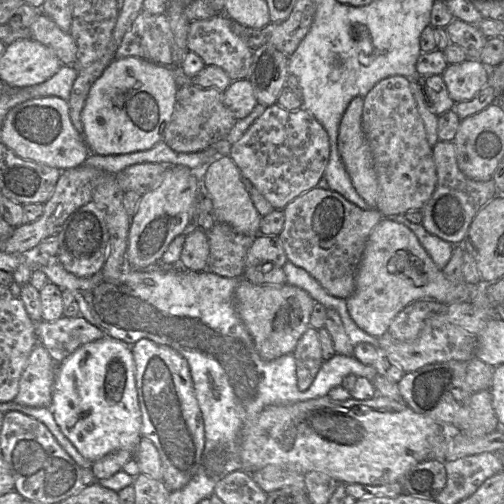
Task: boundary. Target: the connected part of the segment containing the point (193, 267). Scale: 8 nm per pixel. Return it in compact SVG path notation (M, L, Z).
M190 228L185 233L179 266L188 271L202 272L207 269L210 248L207 234L200 228Z

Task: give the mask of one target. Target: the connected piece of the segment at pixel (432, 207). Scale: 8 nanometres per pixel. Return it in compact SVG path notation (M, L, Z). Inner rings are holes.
M439 140L433 147L437 184L429 200L422 207L422 225L431 234L452 244L459 244L465 238L469 227L479 212L490 200L499 194L492 179L486 181L467 177L459 168L453 141Z

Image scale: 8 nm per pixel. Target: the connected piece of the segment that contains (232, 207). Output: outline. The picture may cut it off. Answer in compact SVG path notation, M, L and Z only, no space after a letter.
M229 156L220 157L209 163L198 174L202 181L202 194L208 195L212 200L217 223L228 224L236 231L253 237L261 235L260 223L263 216L255 207L240 170Z

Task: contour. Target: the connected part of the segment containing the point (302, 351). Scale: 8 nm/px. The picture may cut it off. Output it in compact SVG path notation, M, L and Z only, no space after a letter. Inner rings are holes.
M309 326L299 339L293 356L296 362L298 389L306 391L313 383L324 362L318 330Z

